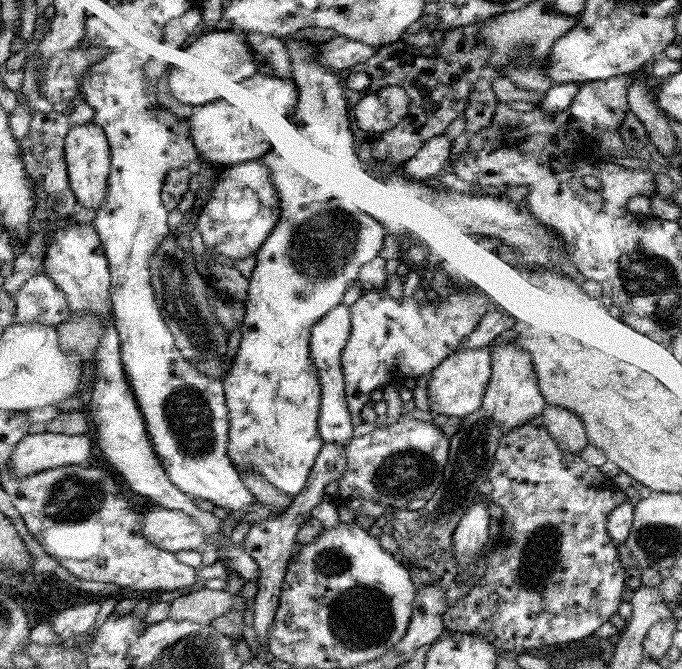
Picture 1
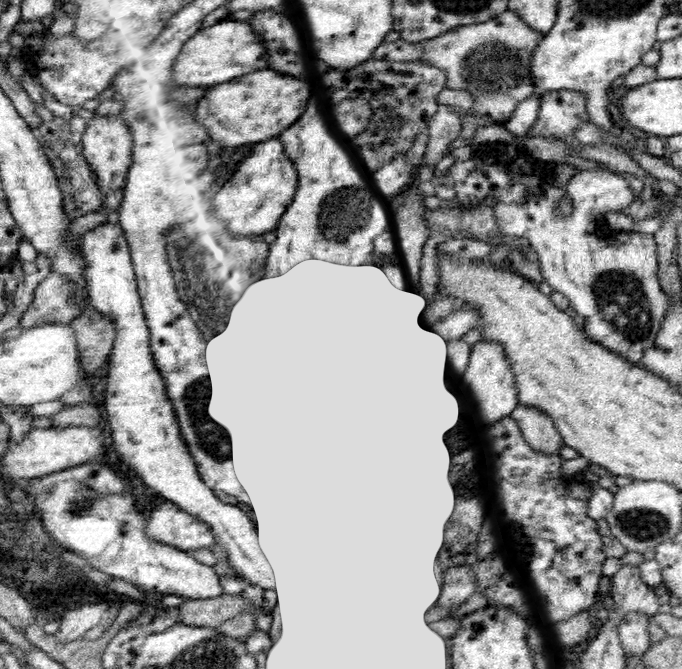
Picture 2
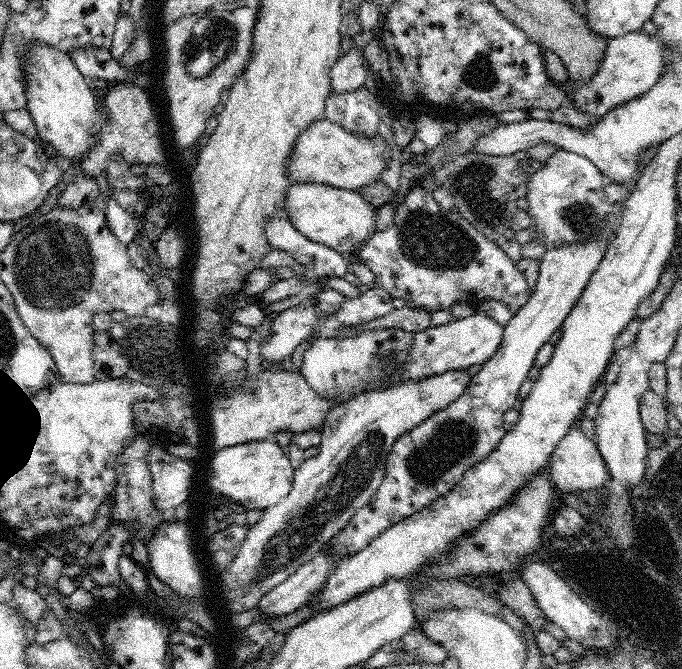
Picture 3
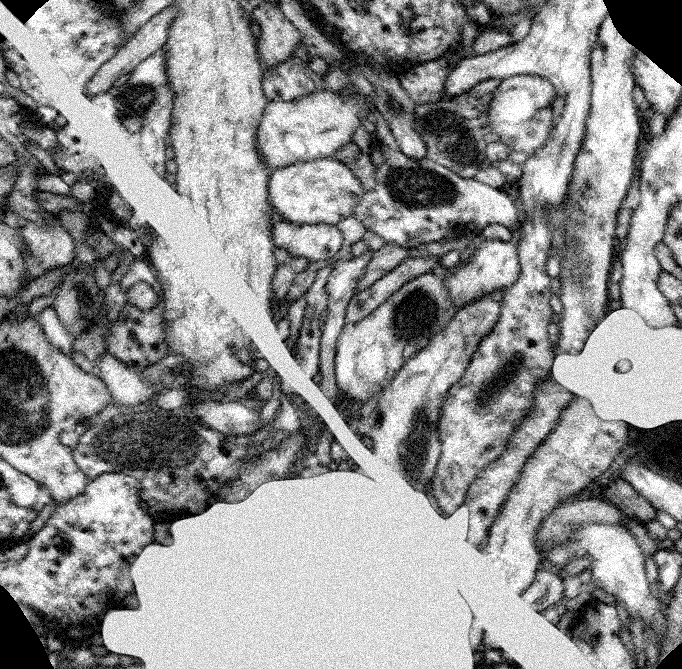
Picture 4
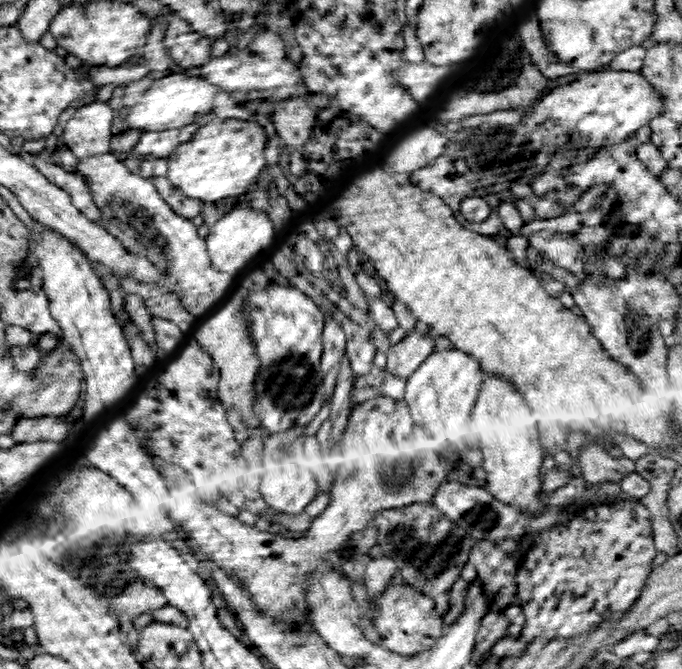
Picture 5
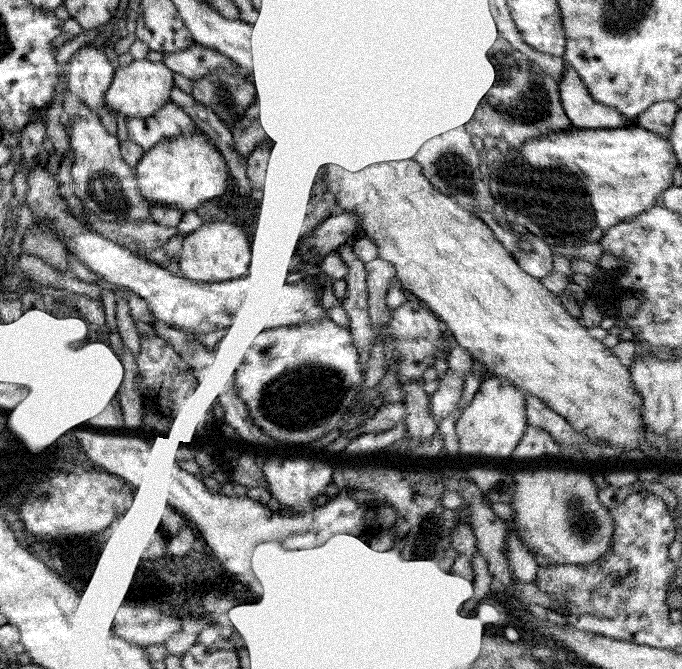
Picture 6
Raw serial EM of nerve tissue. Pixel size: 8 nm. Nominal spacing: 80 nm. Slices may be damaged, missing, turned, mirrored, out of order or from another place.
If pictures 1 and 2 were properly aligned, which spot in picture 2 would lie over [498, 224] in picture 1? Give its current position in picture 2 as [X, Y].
[474, 232]

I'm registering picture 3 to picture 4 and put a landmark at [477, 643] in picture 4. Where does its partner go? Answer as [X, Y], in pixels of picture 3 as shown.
[365, 657]

